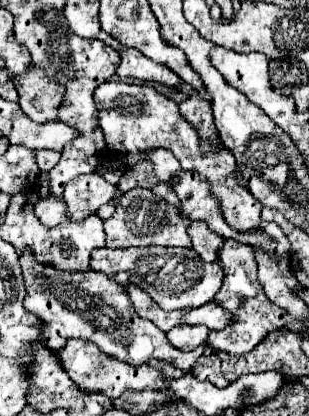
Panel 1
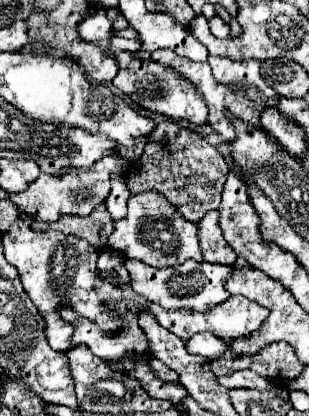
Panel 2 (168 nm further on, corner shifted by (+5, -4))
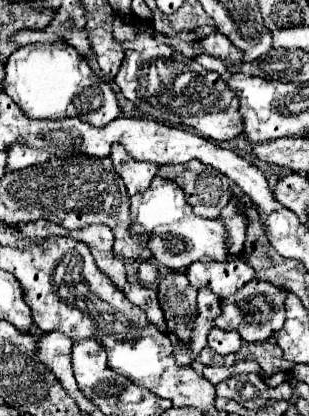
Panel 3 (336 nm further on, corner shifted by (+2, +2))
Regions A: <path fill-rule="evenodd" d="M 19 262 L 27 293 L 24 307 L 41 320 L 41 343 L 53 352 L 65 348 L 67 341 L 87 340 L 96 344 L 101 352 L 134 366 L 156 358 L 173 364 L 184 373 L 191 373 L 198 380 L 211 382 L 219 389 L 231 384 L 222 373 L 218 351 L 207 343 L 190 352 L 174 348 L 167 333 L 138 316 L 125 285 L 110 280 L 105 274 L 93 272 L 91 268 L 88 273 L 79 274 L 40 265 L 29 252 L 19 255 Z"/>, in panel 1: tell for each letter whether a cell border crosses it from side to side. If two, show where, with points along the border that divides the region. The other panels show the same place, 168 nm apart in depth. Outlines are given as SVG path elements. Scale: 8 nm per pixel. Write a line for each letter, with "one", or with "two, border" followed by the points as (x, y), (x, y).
A: two, border (206, 344), (190, 367), (190, 372)

